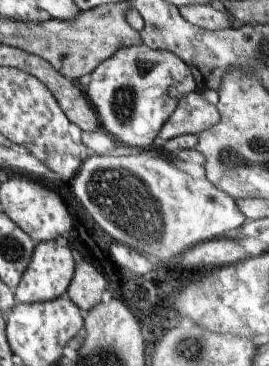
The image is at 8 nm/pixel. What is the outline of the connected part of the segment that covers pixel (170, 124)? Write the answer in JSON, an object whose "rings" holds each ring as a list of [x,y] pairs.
{"rings":[[[189,92],[178,99],[174,112],[162,125],[159,137],[167,141],[180,135],[197,136],[218,121],[218,109],[200,92]]]}

